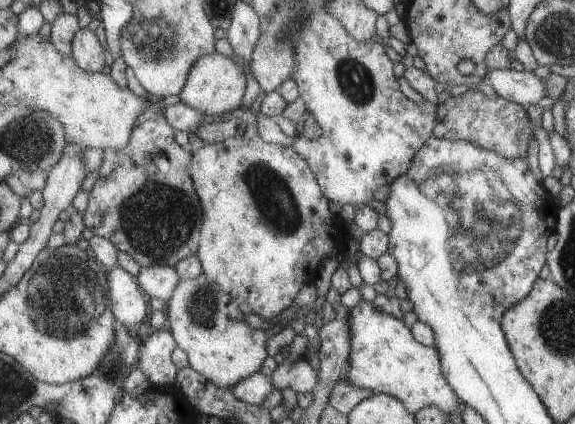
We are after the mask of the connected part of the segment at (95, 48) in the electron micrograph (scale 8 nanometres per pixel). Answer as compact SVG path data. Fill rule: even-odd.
M88 27L80 29L73 36L71 45L72 56L80 68L94 74L102 72L104 48L92 30L88 30Z

